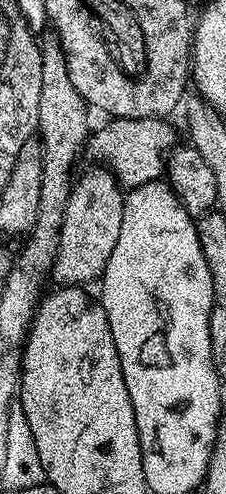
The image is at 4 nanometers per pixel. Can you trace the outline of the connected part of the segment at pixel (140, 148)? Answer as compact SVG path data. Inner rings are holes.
M115 117L104 129L96 128L87 138L86 156L110 169L124 190L130 191L150 181L158 181L164 176L165 162L177 145L171 123L162 117Z

